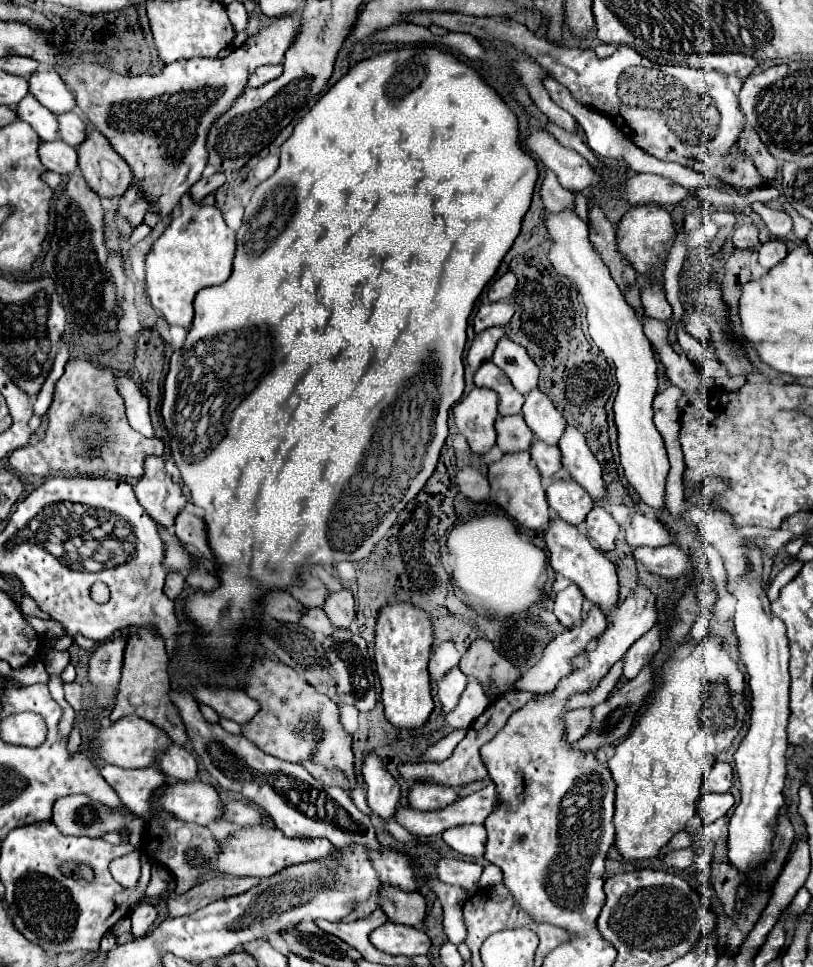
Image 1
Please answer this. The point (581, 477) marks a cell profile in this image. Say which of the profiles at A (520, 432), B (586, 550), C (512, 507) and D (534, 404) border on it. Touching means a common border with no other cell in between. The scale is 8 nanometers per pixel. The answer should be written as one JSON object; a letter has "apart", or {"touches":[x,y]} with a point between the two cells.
{"A":"apart","B":"apart","C":"apart","D":{"touches":[562,435]}}

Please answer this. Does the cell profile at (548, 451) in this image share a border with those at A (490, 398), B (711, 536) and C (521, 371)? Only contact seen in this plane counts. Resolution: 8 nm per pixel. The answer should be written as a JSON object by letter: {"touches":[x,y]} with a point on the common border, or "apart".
{"A":"apart","B":"apart","C":"apart"}

